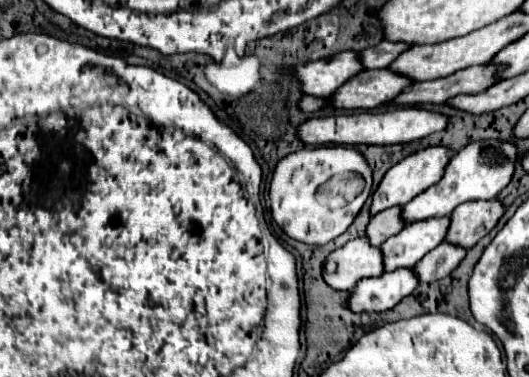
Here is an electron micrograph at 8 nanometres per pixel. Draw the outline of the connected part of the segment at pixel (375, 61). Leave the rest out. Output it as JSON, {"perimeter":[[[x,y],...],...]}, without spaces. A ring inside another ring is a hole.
{"perimeter":[[[382,41],[376,47],[368,47],[362,51],[362,63],[366,63],[366,69],[378,69],[388,67],[394,59],[398,59],[400,53],[408,51],[412,45],[402,41]]]}

